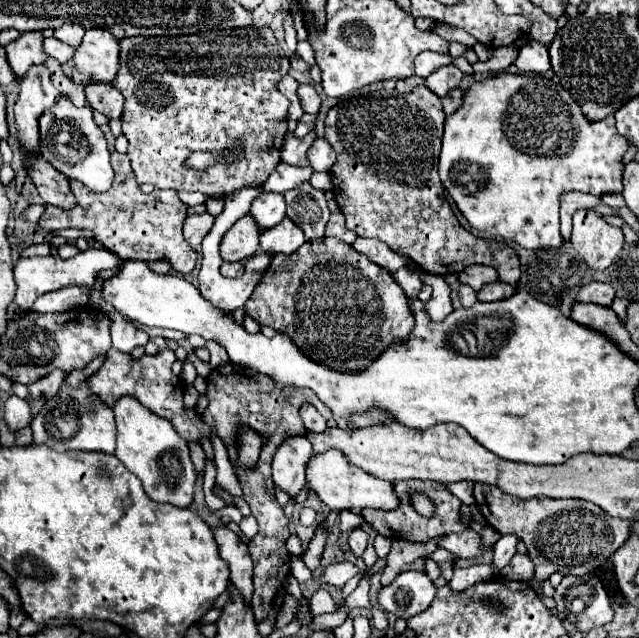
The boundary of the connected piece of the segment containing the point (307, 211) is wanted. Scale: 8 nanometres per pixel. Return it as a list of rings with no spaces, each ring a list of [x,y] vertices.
[[[304,183],[292,191],[284,193],[286,215],[300,225],[306,239],[324,237],[324,227],[328,223],[330,211],[324,199],[324,193],[314,189],[310,183]]]

